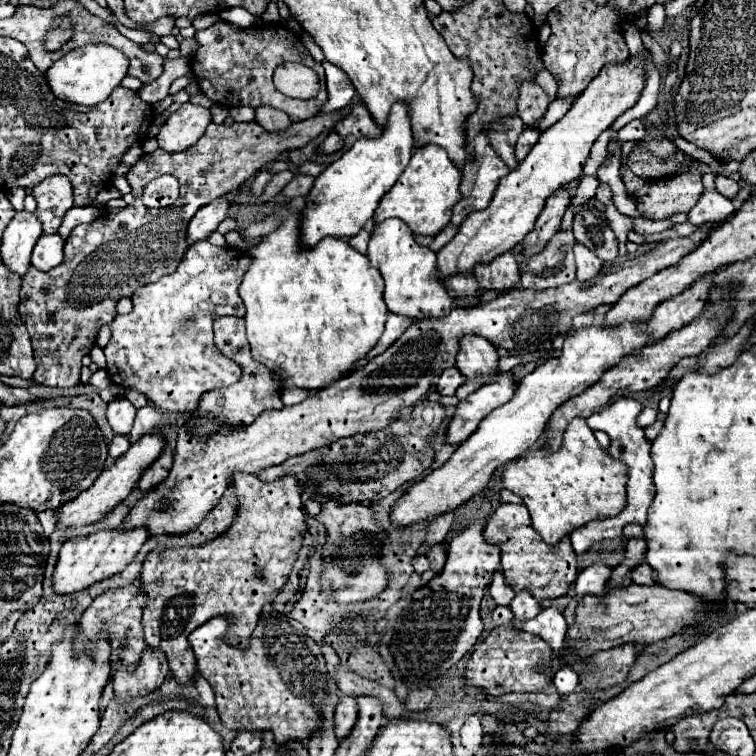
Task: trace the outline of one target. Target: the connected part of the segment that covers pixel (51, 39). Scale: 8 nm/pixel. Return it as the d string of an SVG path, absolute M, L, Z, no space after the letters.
M57 17L51 23L51 29L45 37L45 49L47 51L57 51L61 49L63 43L67 43L73 37L73 25L69 21L69 17Z

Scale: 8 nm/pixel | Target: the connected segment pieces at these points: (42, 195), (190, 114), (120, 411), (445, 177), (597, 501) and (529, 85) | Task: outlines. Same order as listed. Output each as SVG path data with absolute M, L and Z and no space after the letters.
M63 175L47 177L31 193L37 201L35 217L41 221L43 233L57 233L63 215L73 207L73 187L69 179Z
M183 103L179 111L169 115L169 119L163 123L157 143L159 149L167 153L179 153L189 149L199 141L199 137L205 133L207 125L211 123L211 113L193 103Z
M115 399L107 407L107 421L117 435L129 435L135 419L135 407L127 399Z
M427 145L427 147L415 149L407 169L401 173L397 183L383 195L373 215L373 221L381 223L385 219L397 217L405 221L405 225L411 227L415 235L425 235L425 237L437 235L449 225L451 209L461 199L459 183L461 183L461 171L455 169L455 165L451 163L451 159L441 147Z
M575 417L563 433L563 445L557 453L547 449L531 449L523 459L515 459L509 465L501 467L505 489L517 493L531 513L531 521L535 531L549 543L557 545L563 537L571 535L575 529L581 529L589 521L609 519L623 511L627 505L627 465L611 459L607 449L601 449L593 431L587 427L585 419Z
M527 81L521 85L521 95L517 101L517 113L527 127L537 129L537 123L545 115L547 105L549 105L549 97L537 83Z

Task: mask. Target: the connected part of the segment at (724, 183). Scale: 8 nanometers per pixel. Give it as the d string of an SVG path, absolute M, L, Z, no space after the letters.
M717 177L717 179L715 179L715 185L717 185L717 191L719 191L723 197L727 197L727 199L735 199L735 195L737 195L737 191L739 191L737 181L727 179L727 177Z

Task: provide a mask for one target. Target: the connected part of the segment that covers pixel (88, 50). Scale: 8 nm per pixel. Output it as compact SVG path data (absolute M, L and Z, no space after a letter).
M83 45L75 51L69 51L63 59L55 61L51 69L47 69L45 79L53 91L55 97L67 103L77 103L77 105L97 105L105 101L111 91L121 83L121 79L127 75L127 57L121 51L115 51L115 47L107 45Z

